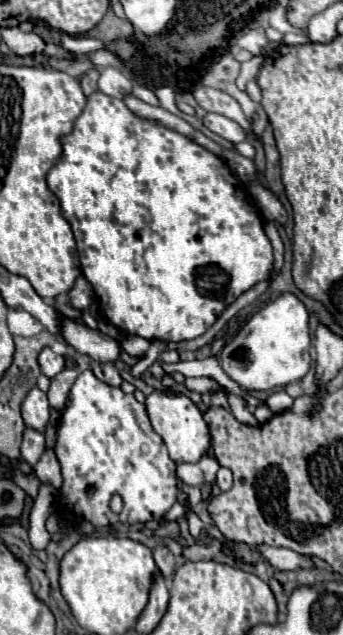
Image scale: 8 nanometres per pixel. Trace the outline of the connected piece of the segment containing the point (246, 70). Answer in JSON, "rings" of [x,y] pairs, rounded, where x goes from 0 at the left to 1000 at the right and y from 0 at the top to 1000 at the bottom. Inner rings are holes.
{"rings":[[[741,88],[741,91],[729,91],[723,98],[706,98],[700,120],[688,123],[688,135],[694,135],[700,142],[717,142],[717,129],[729,129],[729,126],[741,126],[741,123],[752,120],[764,98],[770,98],[764,88]]]}

